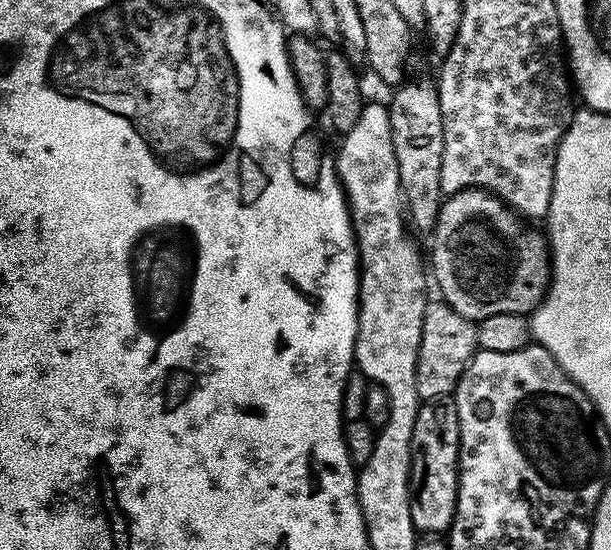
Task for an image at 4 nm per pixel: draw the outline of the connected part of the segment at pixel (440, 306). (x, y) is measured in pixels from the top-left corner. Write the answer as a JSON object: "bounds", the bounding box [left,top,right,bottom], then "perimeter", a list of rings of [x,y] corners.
{"bounds":[416,299,478,402],"perimeter":[[[441,299],[427,300],[416,363],[416,391],[419,398],[423,402],[449,398],[477,349],[478,330],[475,322],[460,315]]]}

